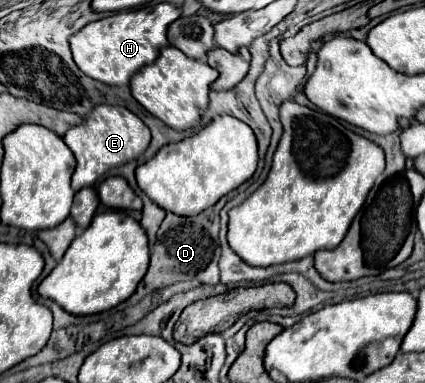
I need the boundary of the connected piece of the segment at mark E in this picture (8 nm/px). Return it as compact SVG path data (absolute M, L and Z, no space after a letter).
M101 104L89 112L83 124L69 128L63 140L77 158L77 168L73 174L73 190L77 192L85 186L95 186L99 178L105 176L109 170L137 160L147 150L151 142L151 132L143 124L143 120L135 116L131 110L123 106Z

